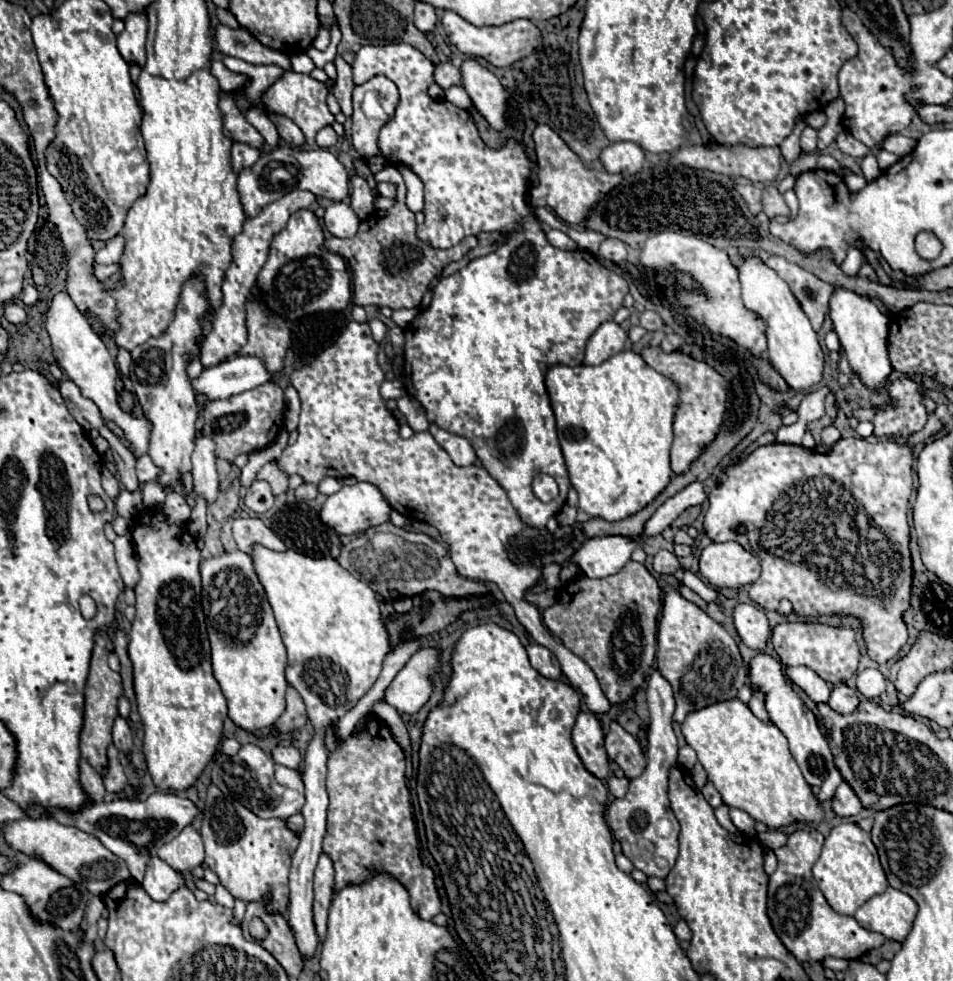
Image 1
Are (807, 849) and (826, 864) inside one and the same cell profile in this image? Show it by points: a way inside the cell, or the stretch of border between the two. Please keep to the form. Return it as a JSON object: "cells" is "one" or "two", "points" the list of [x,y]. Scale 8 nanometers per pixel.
{"cells":"two","points":[[826,837],[820,857],[817,859],[817,862],[814,862],[812,874],[829,905],[837,913],[848,915]]}

